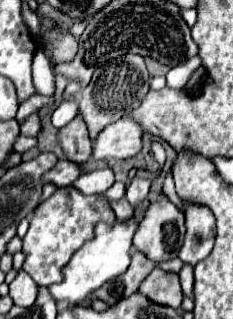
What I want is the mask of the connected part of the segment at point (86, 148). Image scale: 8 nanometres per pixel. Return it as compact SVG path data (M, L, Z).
M78 116L58 132L58 140L60 140L62 150L66 152L68 160L72 160L76 164L84 164L92 154L92 142L88 138L86 124L82 124L82 118L78 118Z

